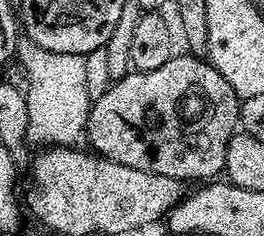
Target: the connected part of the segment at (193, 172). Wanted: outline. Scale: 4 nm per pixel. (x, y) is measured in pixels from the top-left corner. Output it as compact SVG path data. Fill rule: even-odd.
M175 54L157 70L135 72L133 70L113 81L107 92L97 93L90 105L90 117L86 123L89 147L97 155L132 166L132 170L148 170L148 174L164 174L183 182L210 182L226 166L228 142L240 124L240 98L232 86L228 86L224 74L216 70L209 59L193 54Z

